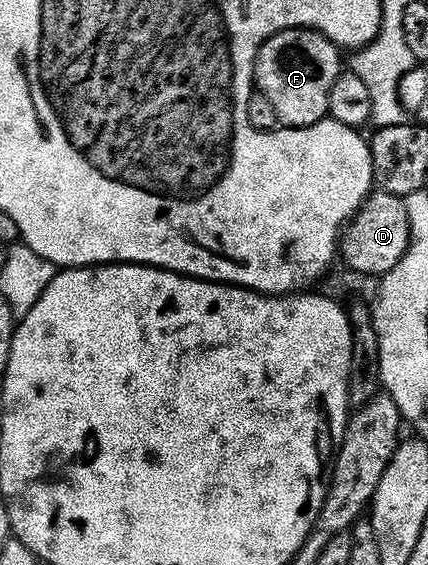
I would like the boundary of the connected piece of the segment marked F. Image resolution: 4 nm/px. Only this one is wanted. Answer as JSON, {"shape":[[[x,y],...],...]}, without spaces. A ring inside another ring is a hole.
{"shape":[[[288,29],[263,43],[257,56],[255,85],[269,100],[271,108],[285,125],[309,131],[313,124],[329,117],[329,100],[343,72],[342,54],[322,33],[311,29]]]}

